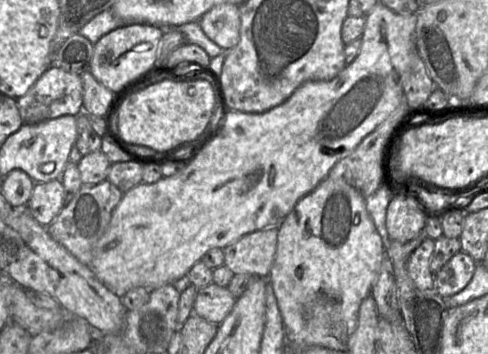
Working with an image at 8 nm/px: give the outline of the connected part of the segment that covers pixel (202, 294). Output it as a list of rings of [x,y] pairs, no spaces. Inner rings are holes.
[[[214,283],[198,289],[193,306],[193,314],[219,325],[231,312],[236,298],[227,287],[220,287]]]

